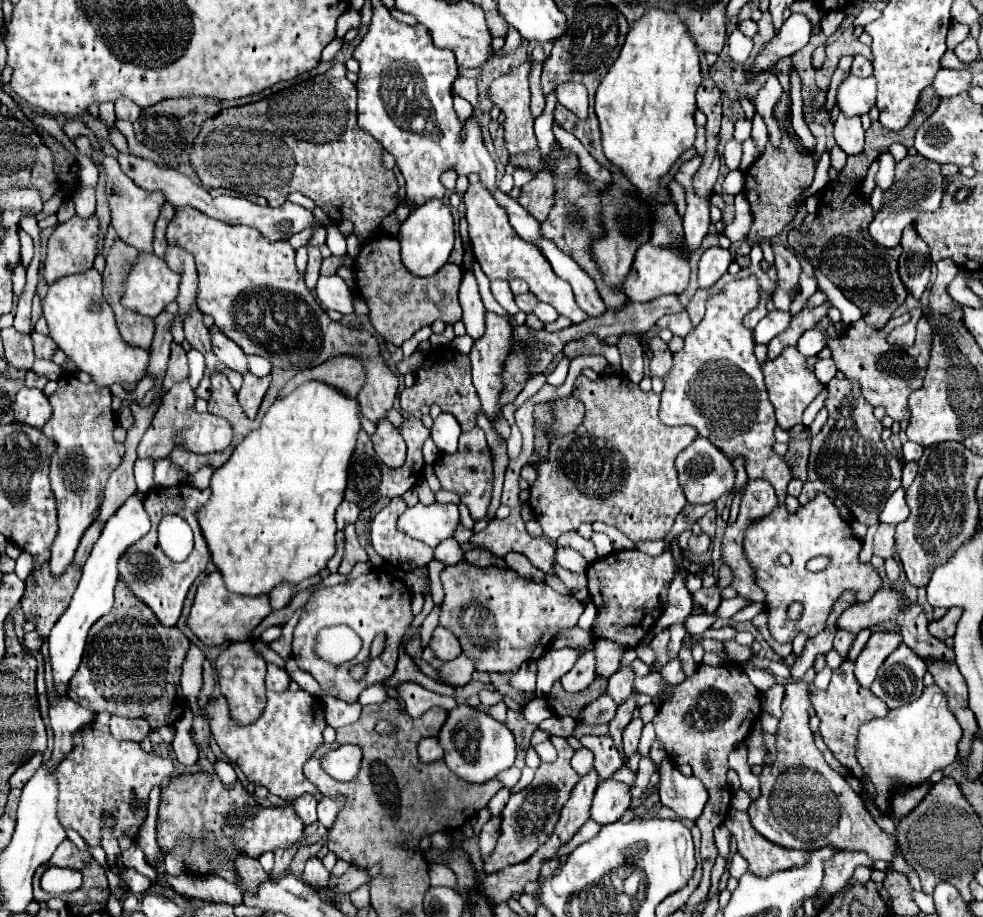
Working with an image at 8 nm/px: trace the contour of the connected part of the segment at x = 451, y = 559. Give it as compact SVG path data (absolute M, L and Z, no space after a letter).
M445 540L445 542L441 542L435 548L433 558L439 560L439 562L443 562L445 566L447 564L457 564L457 562L463 560L463 550L461 550L461 546L455 540Z

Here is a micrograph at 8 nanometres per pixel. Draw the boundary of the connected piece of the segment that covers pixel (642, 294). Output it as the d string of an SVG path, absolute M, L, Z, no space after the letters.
M645 244L637 250L633 268L623 284L623 292L627 298L635 302L647 302L665 294L681 294L687 288L689 282L689 258L683 248L677 246L655 246L655 244Z

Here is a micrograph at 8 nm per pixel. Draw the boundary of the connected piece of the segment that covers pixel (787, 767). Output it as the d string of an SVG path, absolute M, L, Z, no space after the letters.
M787 682L781 708L783 718L777 730L777 760L773 766L763 766L761 796L749 806L747 812L753 826L763 826L765 838L783 848L799 848L811 852L831 846L835 850L867 852L871 860L891 862L893 852L897 850L895 840L873 822L859 794L853 792L847 780L835 772L823 760L823 754L815 748L813 732L809 730L809 682Z

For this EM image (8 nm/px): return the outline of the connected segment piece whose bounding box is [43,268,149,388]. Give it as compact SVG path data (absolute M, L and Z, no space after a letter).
M95 268L55 280L43 300L43 316L49 326L49 336L55 340L57 348L61 348L77 364L79 370L93 376L97 386L109 388L111 384L137 384L147 374L149 352L127 346L121 340L111 306L103 300L101 290L103 278Z

